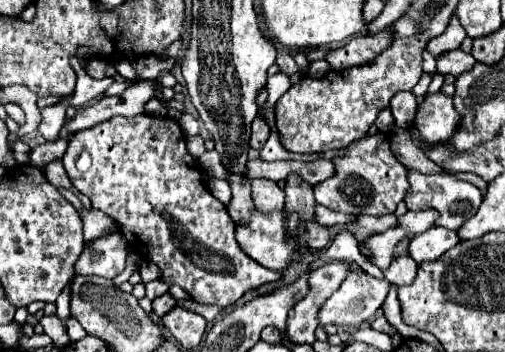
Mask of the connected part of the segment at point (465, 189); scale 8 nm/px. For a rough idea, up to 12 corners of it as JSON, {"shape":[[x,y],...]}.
{"shape":[[409,170],[403,202],[435,208],[435,226],[457,230],[481,192],[451,174]]}

